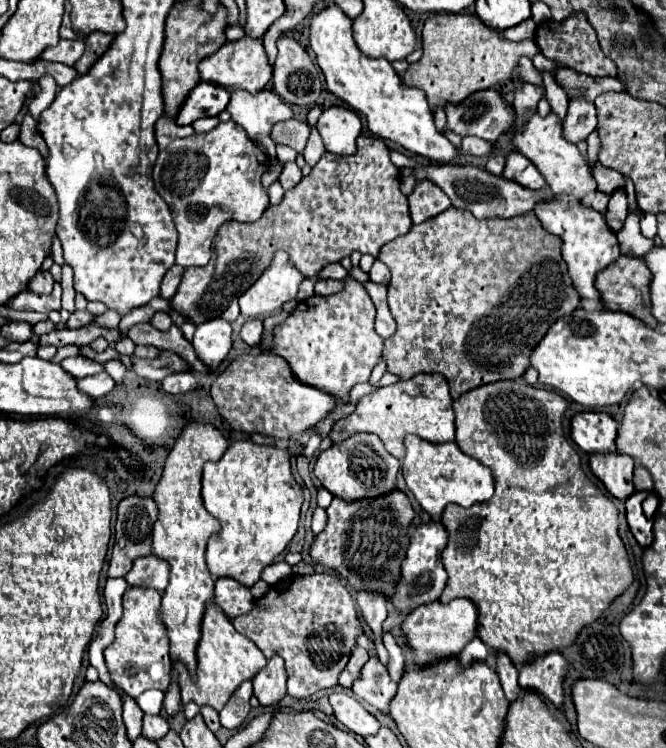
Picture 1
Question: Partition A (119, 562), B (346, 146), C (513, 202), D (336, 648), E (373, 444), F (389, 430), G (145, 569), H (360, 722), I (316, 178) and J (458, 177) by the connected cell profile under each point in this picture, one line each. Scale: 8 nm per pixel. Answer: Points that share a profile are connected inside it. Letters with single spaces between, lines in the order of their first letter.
A
B
C J
D
E
F
G
H
I

